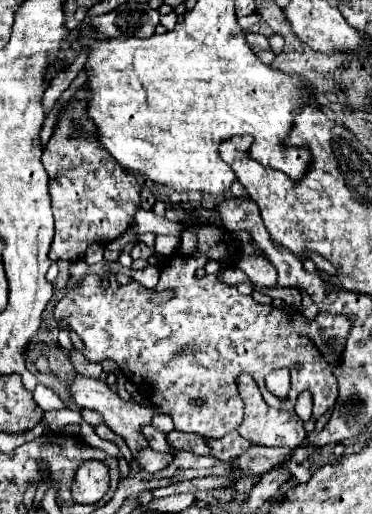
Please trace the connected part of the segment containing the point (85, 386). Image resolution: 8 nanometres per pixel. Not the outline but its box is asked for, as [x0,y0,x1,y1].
[70,375,154,451]

